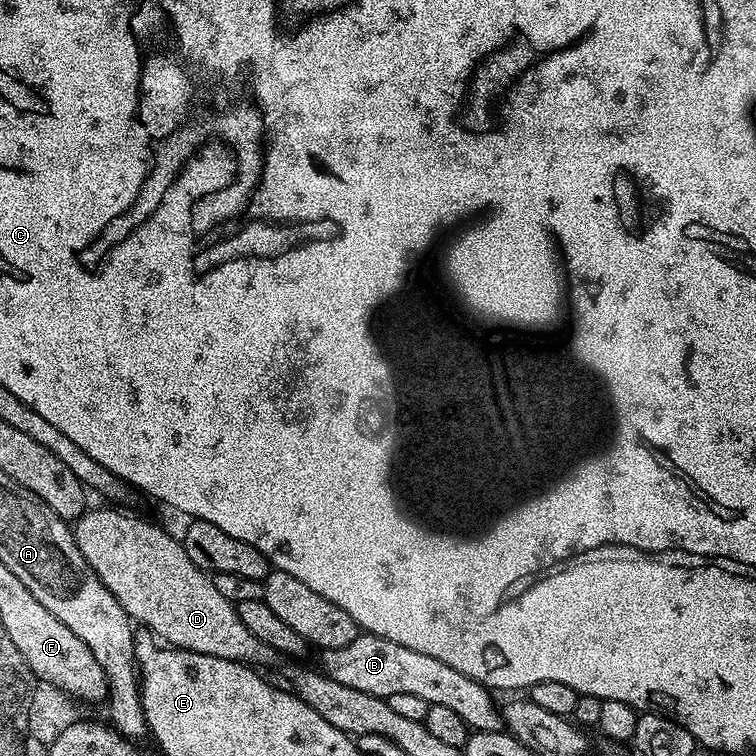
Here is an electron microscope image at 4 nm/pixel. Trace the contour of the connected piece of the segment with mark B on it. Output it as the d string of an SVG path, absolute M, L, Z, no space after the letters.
M361 634L350 642L350 646L342 646L338 650L326 648L319 656L319 667L325 676L340 682L342 686L385 698L390 694L415 694L417 698L426 698L429 705L441 704L455 710L469 729L478 732L501 731L502 712L492 701L493 693L476 680L466 678L466 674L454 670L454 666L446 666L446 662L430 658L430 654L418 654L418 650L398 646L398 642L390 642L381 636Z

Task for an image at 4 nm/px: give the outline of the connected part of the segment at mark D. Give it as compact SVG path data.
M93 507L79 516L74 521L72 536L76 540L78 550L82 550L82 558L86 558L94 574L98 574L102 586L106 586L106 590L110 590L118 598L119 604L126 610L130 620L148 628L157 639L167 645L186 649L188 652L210 654L211 657L226 658L227 661L238 661L260 668L278 660L278 654L271 646L263 643L243 625L235 603L219 593L212 576L194 566L194 562L190 562L190 554L186 554L183 543L177 537L175 540L170 533L163 532L156 525L119 512L116 509L119 507L104 507L108 508Z

